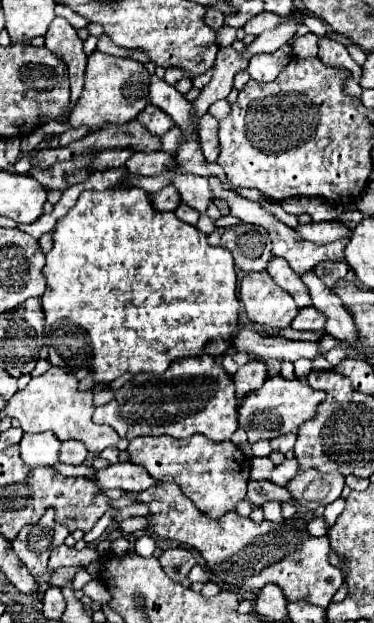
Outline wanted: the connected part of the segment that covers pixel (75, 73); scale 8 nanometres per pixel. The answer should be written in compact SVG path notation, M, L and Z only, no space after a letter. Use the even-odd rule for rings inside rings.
M56 17L50 27L48 27L48 33L44 35L46 43L44 47L54 51L54 55L62 57L62 61L66 63L68 67L68 77L70 77L70 89L72 89L72 95L70 95L70 107L74 107L76 99L80 97L82 93L82 87L84 87L84 67L86 67L86 53L82 51L82 39L78 37L76 29L66 23L62 17Z

